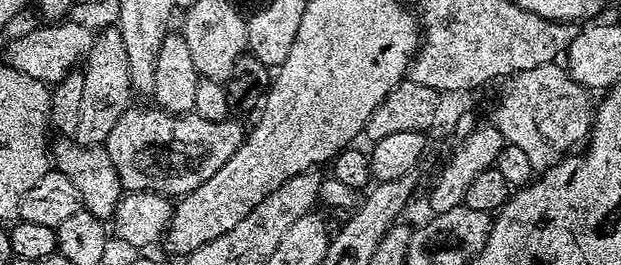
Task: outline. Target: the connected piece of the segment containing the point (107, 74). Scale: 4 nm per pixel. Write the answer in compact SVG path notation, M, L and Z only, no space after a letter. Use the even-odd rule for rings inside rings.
M109 25L102 35L94 38L83 63L83 97L80 98L79 125L75 138L82 147L104 144L115 121L131 106L131 84L127 69L127 49L116 26Z

